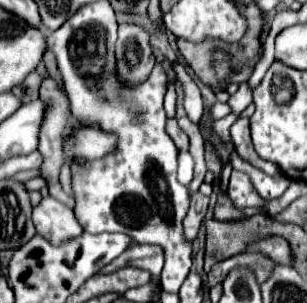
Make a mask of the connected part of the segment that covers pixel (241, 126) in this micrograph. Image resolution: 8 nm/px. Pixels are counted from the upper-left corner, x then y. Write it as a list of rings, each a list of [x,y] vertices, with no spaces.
[[[241,117],[233,127],[231,127],[231,137],[233,137],[233,145],[239,151],[239,155],[243,159],[247,159],[249,163],[253,163],[257,169],[261,169],[267,175],[277,175],[277,167],[273,163],[265,163],[251,145],[251,135],[249,135],[249,119]]]

